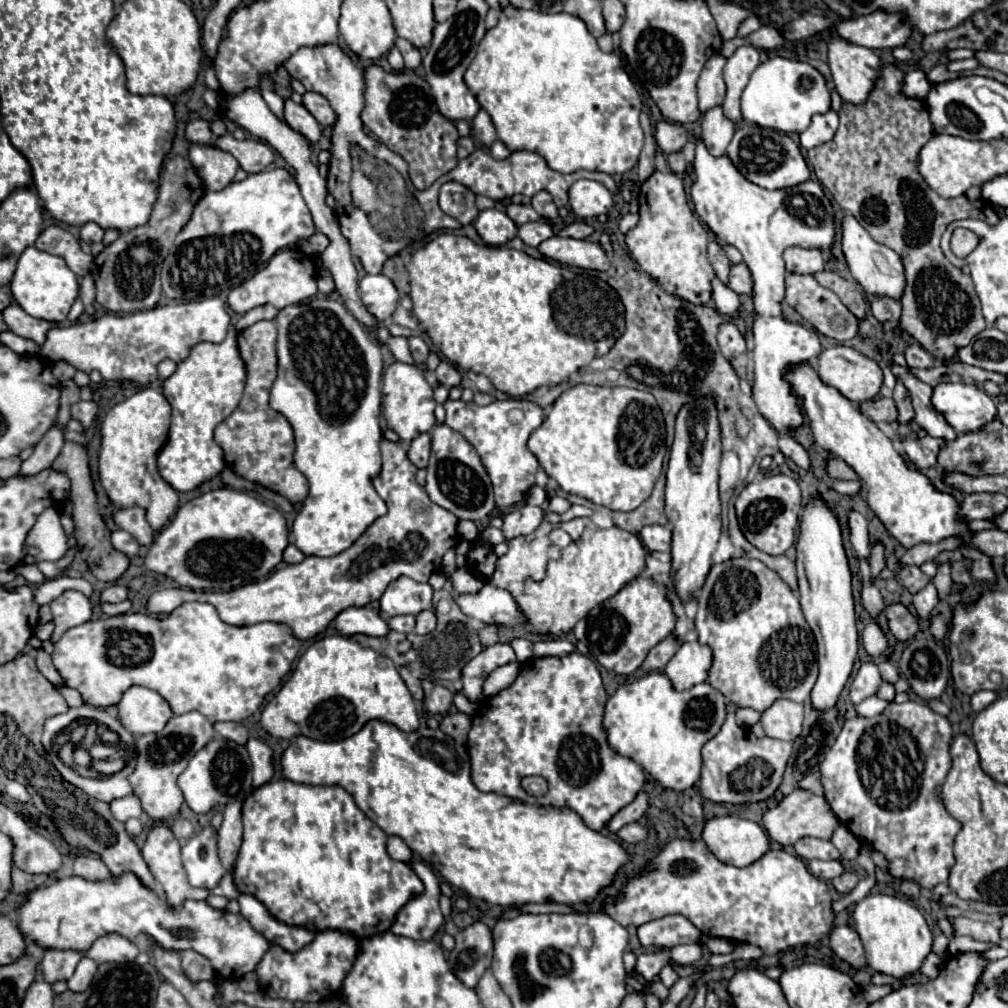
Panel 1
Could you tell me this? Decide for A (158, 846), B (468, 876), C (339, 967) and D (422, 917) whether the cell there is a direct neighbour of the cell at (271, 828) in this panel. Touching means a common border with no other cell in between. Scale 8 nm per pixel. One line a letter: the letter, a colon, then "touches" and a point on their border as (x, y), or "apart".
A: touches (234, 883)
B: touches (348, 794)
C: touches (339, 931)
D: touches (411, 898)

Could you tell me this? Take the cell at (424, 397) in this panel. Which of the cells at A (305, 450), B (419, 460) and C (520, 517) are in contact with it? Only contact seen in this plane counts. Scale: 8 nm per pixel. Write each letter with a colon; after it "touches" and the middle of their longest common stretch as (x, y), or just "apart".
A: touches (381, 399)
B: touches (418, 435)
C: apart

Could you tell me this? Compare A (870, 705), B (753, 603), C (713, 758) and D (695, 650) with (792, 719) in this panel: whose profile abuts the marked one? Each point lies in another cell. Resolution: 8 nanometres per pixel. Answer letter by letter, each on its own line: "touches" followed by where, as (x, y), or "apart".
A: apart
B: touches (782, 698)
C: touches (779, 739)
D: apart

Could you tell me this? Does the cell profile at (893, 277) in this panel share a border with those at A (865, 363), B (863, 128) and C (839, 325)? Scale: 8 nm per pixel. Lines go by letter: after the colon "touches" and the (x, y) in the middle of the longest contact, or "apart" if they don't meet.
A: apart
B: touches (884, 246)
C: apart

